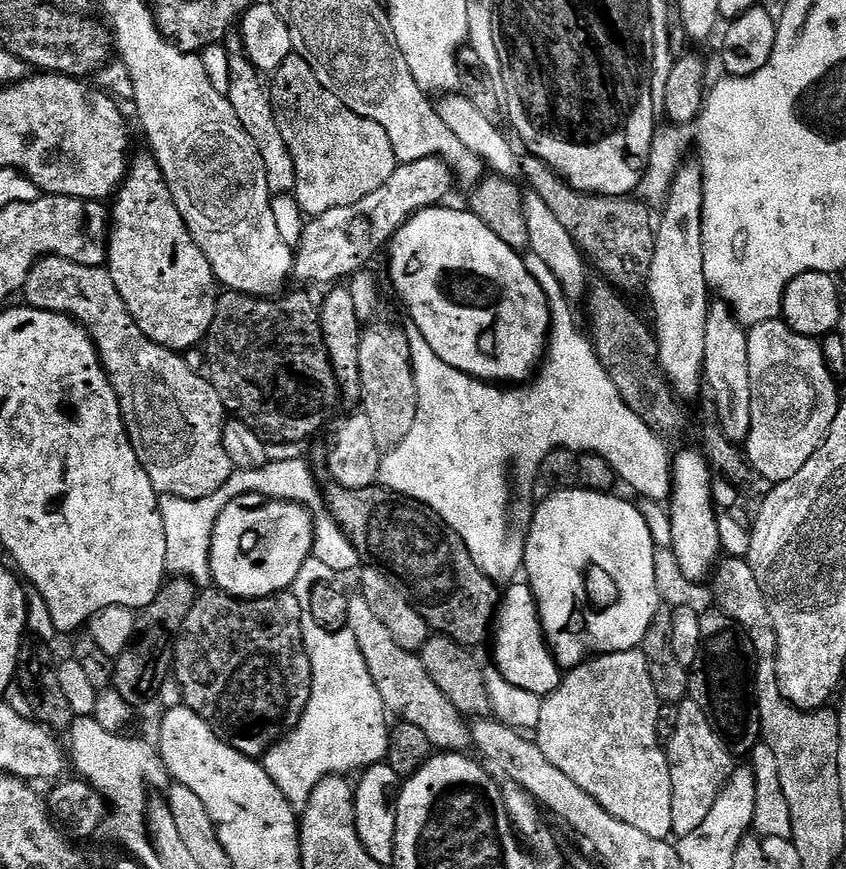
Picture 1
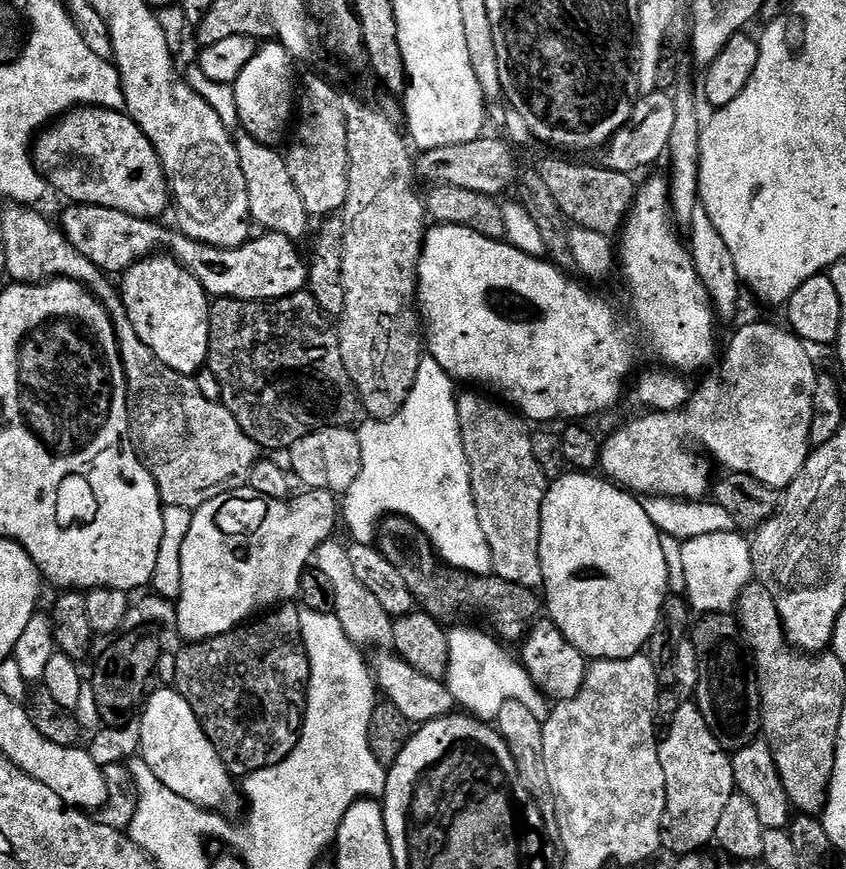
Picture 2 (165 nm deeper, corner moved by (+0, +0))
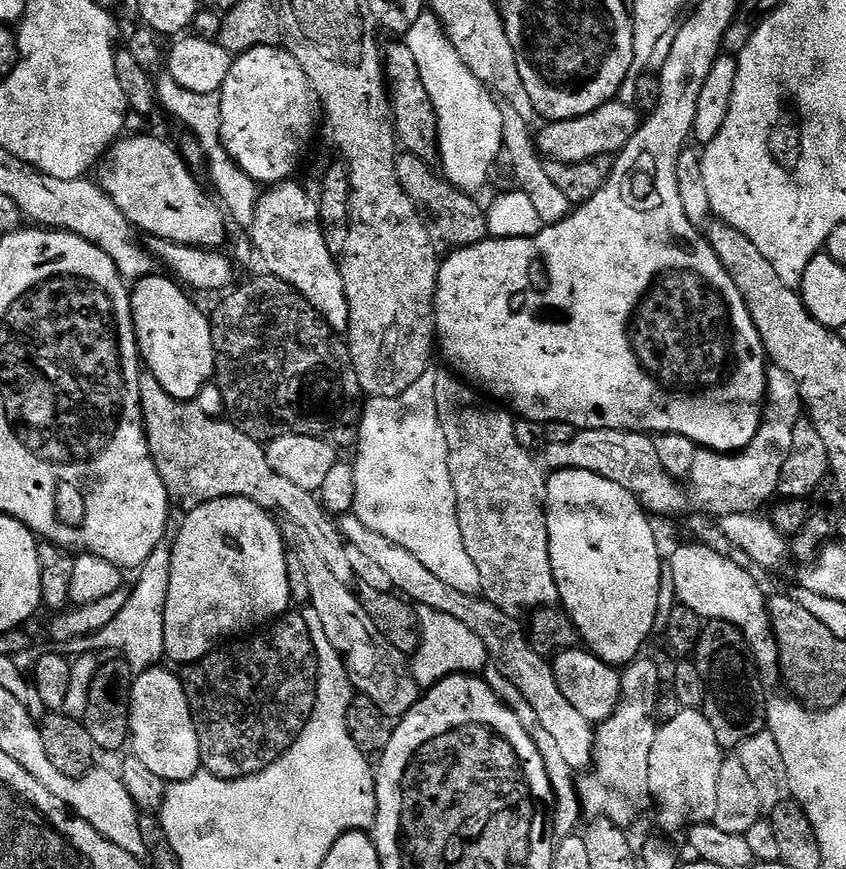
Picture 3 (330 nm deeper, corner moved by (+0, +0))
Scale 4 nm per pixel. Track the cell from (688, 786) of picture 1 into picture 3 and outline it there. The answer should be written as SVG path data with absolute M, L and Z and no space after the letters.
M685 708L678 718L657 727L654 746L650 746L650 796L654 804L656 800L665 833L683 833L694 824L712 821L714 810L718 810L718 770L725 758L725 749L714 738L714 726L703 711Z

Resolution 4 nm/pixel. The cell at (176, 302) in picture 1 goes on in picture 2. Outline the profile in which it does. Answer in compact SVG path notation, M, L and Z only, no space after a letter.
M167 254L148 256L123 273L122 295L130 322L146 346L170 370L195 377L208 363L212 333L210 297L203 286Z

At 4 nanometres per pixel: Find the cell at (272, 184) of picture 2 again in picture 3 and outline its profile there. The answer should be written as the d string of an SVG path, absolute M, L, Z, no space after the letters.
M285 182L282 184L271 185L267 190L261 191L259 193L258 199L256 201L256 213L254 214L254 222L252 223L250 229L250 235L252 235L252 244L256 247L256 252L258 255L264 259L264 264L271 275L276 276L282 282L286 282L294 290L298 290L302 294L302 298L306 298L306 302L310 302L310 306L314 306L314 310L318 310L320 317L327 322L332 331L337 334L344 334L348 331L348 323L350 322L350 302L346 298L346 286L344 285L344 279L340 273L340 266L337 257L330 254L330 250L326 246L326 238L324 237L324 231L320 225L320 206L315 199L312 200L308 197L308 192L300 184L292 184L296 182Z

